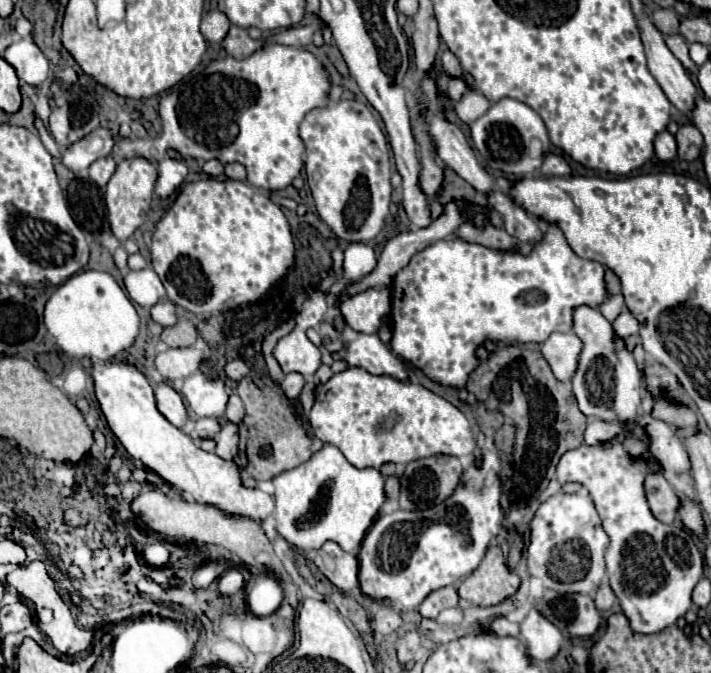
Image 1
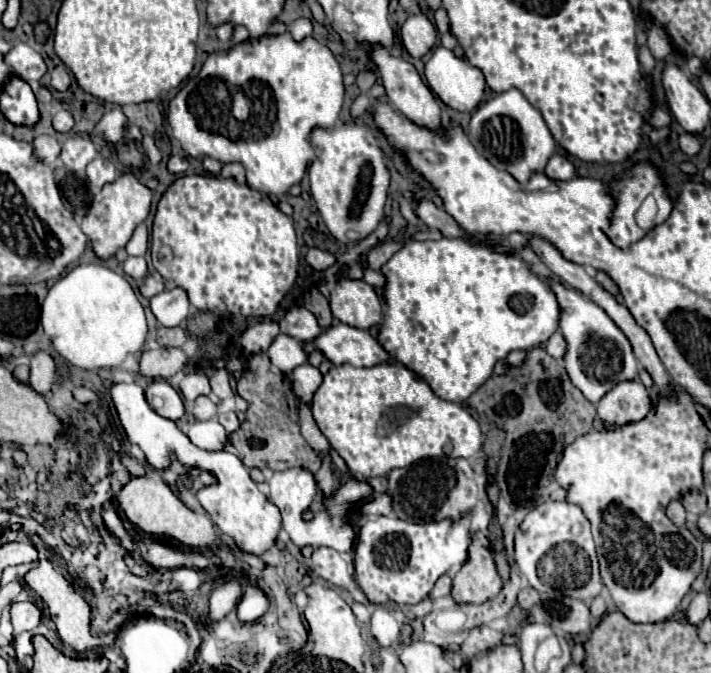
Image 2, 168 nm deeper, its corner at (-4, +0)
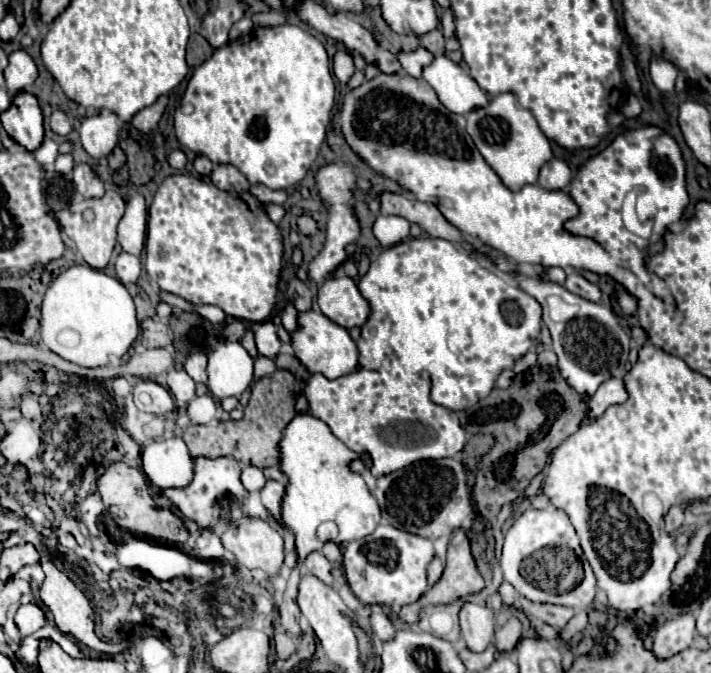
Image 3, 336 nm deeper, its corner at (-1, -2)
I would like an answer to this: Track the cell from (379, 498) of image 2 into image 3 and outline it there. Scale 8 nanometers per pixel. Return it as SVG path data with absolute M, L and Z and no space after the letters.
M296 413L294 415L294 419L286 425L278 447L280 447L280 463L278 465L280 465L280 471L288 479L286 491L284 491L284 497L282 497L282 505L280 505L280 519L294 533L294 547L296 547L296 553L298 553L296 571L302 567L302 563L304 563L304 559L310 551L320 551L322 549L322 543L316 539L316 527L322 521L334 521L338 525L340 533L334 541L336 545L340 545L340 543L344 545L348 541L362 539L362 537L370 535L376 529L376 525L380 523L380 509L378 509L378 503L376 503L374 495L370 493L370 489L366 485L352 487L350 463L354 459L362 459L362 461L366 461L366 467L370 467L370 457L366 453L350 451L340 439L336 439L332 435L332 431L328 429L328 425L324 421L320 421L318 417L314 417L310 413Z

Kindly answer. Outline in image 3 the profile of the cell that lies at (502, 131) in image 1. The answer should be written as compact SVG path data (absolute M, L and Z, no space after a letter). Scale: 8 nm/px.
M512 93L496 95L486 107L470 111L466 119L466 131L472 137L476 149L482 153L486 163L496 171L496 175L510 191L520 191L524 185L532 185L538 181L540 167L548 159L552 159L550 141L540 131L532 111L516 103L516 97Z

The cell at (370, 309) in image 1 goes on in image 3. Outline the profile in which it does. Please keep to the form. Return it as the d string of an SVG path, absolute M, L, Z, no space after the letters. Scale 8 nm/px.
M330 277L324 281L318 287L316 303L330 321L344 329L364 325L370 315L368 301L350 277Z

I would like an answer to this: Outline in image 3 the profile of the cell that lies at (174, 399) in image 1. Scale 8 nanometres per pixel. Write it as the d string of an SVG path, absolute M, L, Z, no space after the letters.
M142 379L134 385L134 403L140 411L154 415L170 415L176 409L172 395L162 385Z

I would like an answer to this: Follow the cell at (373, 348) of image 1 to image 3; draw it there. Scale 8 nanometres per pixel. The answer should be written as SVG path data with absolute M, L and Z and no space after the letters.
M308 309L304 313L298 313L298 329L292 331L290 337L292 337L290 343L294 355L306 367L308 373L322 373L328 379L336 379L358 367L358 349L356 343L350 339L348 331L332 323L318 309Z

